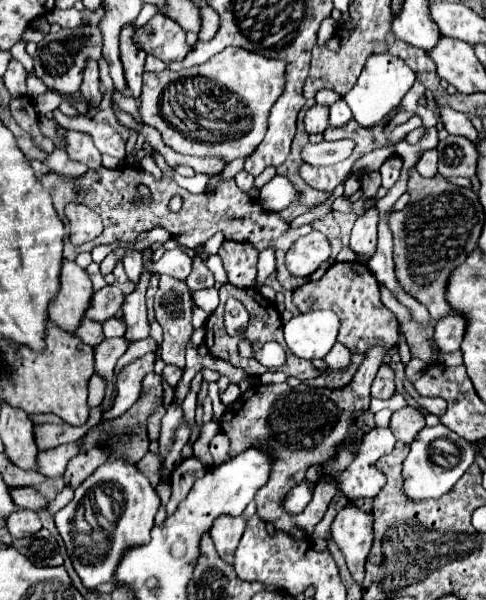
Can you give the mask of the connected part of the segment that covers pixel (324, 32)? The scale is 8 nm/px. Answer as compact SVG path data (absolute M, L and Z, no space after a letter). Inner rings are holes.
M332 17L324 19L317 33L317 44L325 45L338 31L338 24Z

